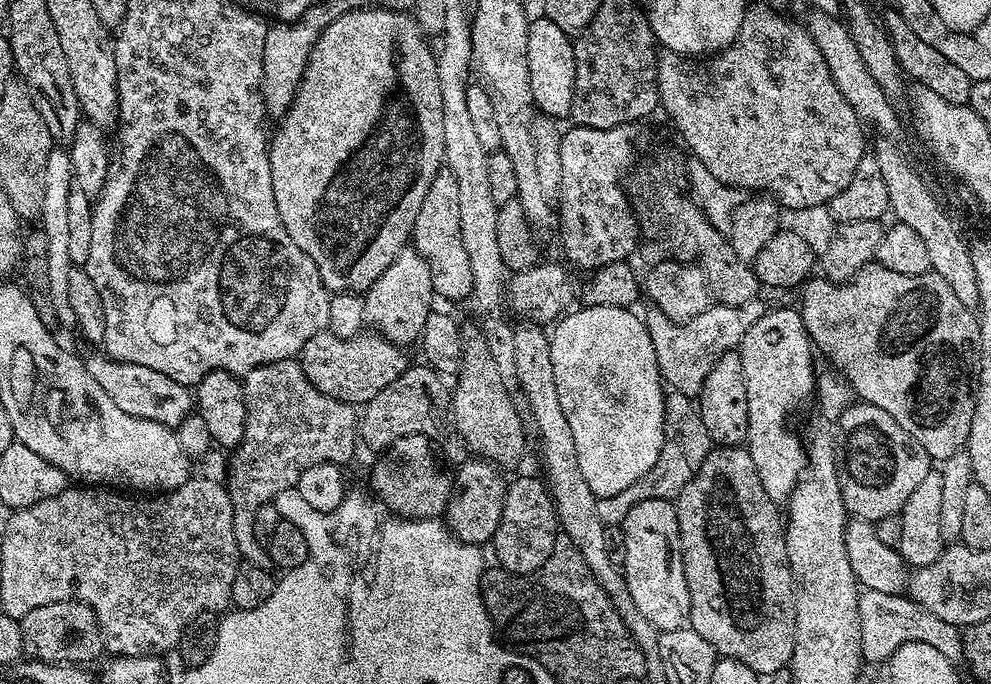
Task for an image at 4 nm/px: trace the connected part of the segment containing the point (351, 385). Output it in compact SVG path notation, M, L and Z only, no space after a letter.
M327 330L314 334L314 338L310 338L300 350L300 369L315 388L322 390L322 394L353 406L368 404L378 390L386 390L386 386L390 386L398 374L410 367L410 360L400 353L403 352L401 345L391 344L379 334L368 335L343 340Z

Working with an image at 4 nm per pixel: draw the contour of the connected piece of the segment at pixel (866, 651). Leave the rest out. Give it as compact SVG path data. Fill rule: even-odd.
M863 589L858 598L858 622L862 626L860 655L875 666L883 665L903 644L910 642L926 642L926 646L934 646L953 662L959 661L964 655L961 629L942 622L942 618L934 618L930 610L918 606L904 594L895 596L881 594L879 590Z

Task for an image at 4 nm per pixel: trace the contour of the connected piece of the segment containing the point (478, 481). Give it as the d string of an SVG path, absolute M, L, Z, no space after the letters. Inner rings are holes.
M469 458L455 469L452 476L452 497L442 517L448 529L467 544L484 546L491 541L502 518L502 506L506 502L508 484L505 473L491 460Z

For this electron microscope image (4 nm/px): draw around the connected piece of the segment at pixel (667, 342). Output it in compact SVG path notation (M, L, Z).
M760 302L743 304L737 308L713 303L702 310L702 314L681 322L670 319L661 308L648 306L642 312L642 319L650 334L650 342L654 342L661 381L678 394L699 397L706 382L706 374L714 370L714 362L718 362L724 352L739 349L750 326L754 326L754 322L758 322L765 311L765 305L760 305Z

